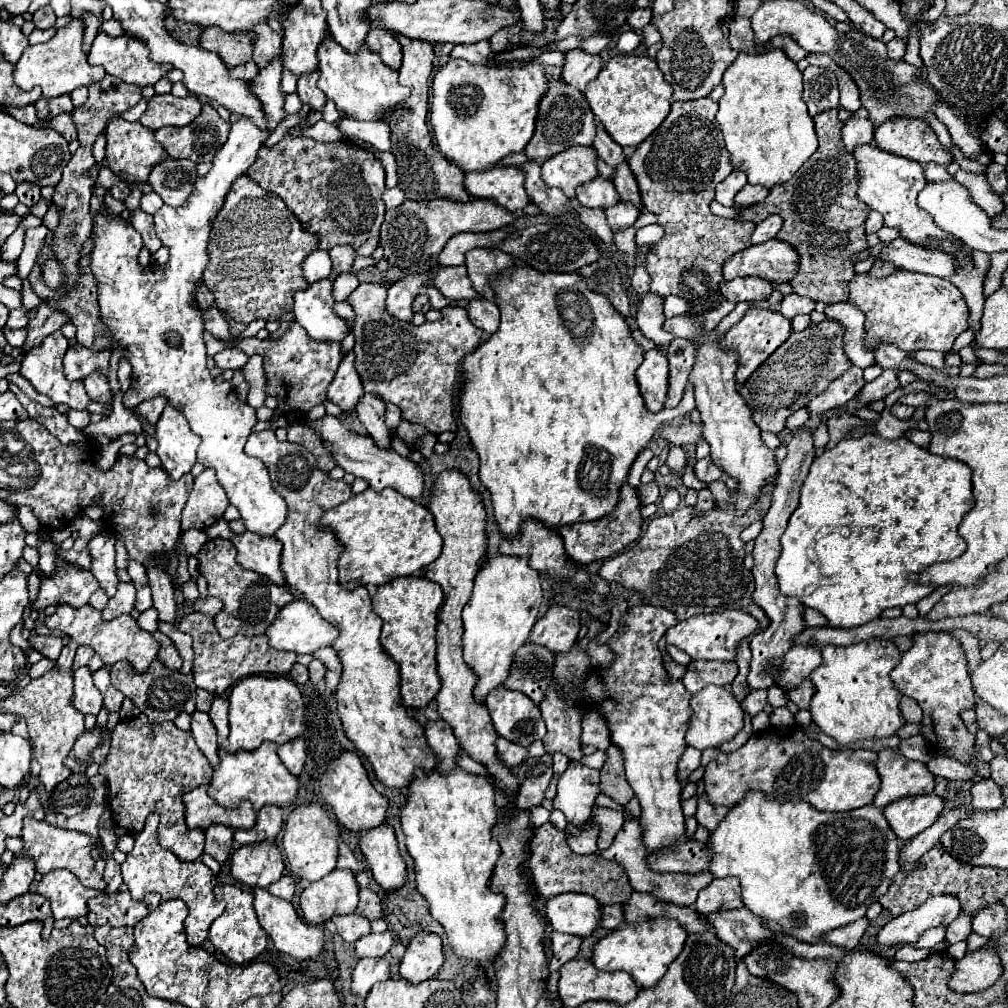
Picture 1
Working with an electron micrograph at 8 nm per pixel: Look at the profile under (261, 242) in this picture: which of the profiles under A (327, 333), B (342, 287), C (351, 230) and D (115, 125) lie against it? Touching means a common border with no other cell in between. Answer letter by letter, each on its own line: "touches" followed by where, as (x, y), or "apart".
A: touches (292, 301)
B: apart
C: touches (286, 206)
D: apart

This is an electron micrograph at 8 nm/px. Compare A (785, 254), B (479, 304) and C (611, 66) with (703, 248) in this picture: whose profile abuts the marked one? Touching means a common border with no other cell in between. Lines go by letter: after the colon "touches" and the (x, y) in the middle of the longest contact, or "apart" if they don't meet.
A: touches (732, 256)
B: apart
C: touches (658, 127)

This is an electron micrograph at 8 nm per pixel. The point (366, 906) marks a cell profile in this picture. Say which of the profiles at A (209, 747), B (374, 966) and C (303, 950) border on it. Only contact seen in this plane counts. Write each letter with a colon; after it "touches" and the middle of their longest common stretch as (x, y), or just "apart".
A: apart
B: apart
C: apart

